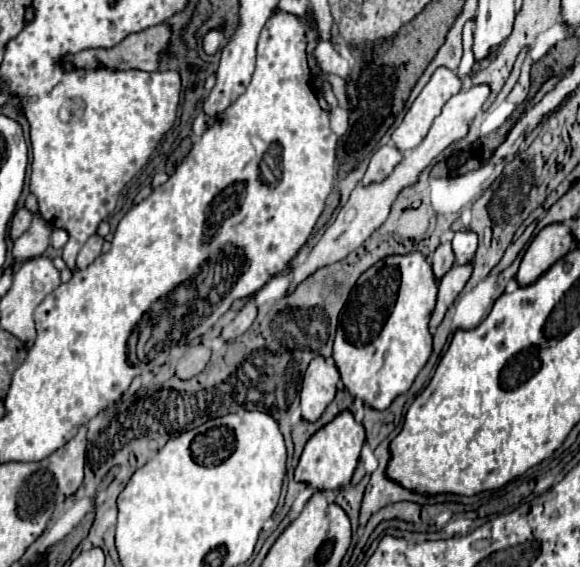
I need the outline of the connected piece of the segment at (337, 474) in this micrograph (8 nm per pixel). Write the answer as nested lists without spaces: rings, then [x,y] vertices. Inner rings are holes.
[[[348,410],[342,412],[330,424],[320,428],[304,446],[304,452],[294,472],[296,482],[304,482],[310,488],[322,490],[322,492],[328,492],[328,490],[334,492],[338,488],[348,486],[354,474],[354,468],[358,464],[362,444],[364,444],[364,426],[358,424]]]

